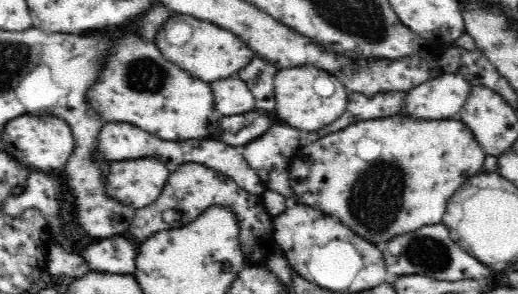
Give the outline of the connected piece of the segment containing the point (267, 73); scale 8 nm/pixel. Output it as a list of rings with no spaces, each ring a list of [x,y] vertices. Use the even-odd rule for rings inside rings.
[[[253,58],[245,67],[239,69],[236,76],[247,81],[247,87],[255,95],[257,101],[271,101],[273,99],[273,73],[277,67],[261,58]]]

